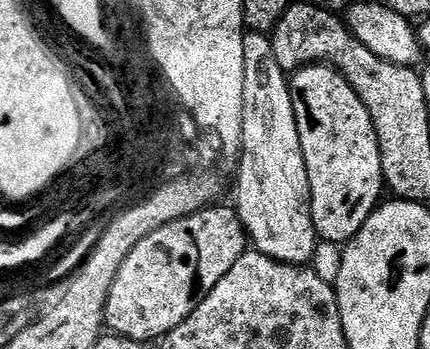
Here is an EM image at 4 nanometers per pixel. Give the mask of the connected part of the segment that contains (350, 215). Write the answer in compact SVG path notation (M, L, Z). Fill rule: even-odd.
M314 63L311 67L302 67L291 76L290 82L293 92L304 94L304 104L301 102L297 106L296 117L309 171L313 223L323 242L347 244L355 239L386 195L384 158L380 156L380 139L372 123L372 113L358 97L348 78L331 65Z

